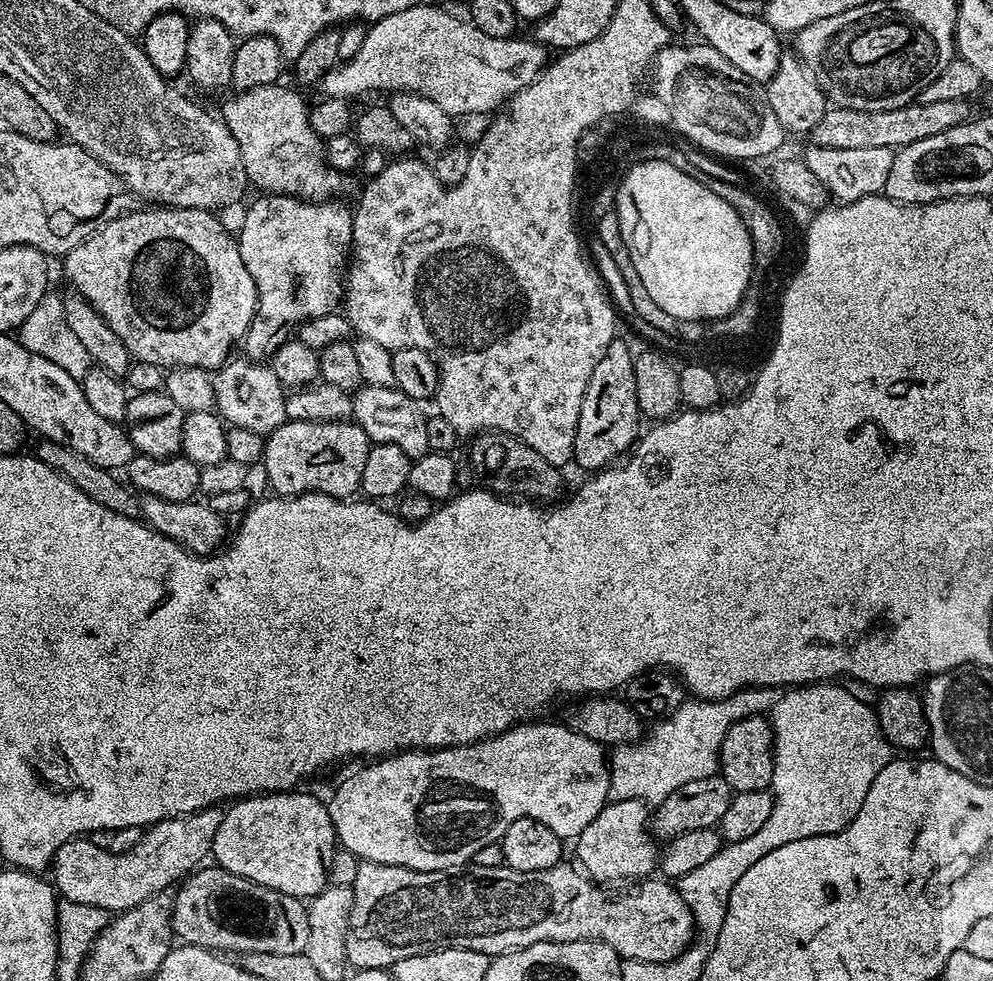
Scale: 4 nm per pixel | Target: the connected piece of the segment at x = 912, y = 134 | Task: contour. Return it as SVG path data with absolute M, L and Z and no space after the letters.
M950 99L934 103L913 102L904 107L895 107L894 110L852 110L849 107L832 106L812 128L810 140L812 144L829 144L838 149L873 146L901 148L967 123L973 115L970 105L968 100Z

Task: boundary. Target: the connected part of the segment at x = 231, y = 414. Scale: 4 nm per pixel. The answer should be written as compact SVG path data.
M233 359L215 373L215 411L229 425L254 430L254 434L267 437L269 432L278 430L278 426L289 420L286 412L286 389L278 382L278 374L274 374L274 370L267 363L239 359Z

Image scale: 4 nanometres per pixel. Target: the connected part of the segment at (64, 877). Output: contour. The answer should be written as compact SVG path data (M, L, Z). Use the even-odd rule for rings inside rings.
M213 806L191 812L189 816L159 820L141 835L134 847L117 856L94 846L88 838L67 840L52 856L51 883L63 899L75 904L98 906L110 914L125 912L154 894L169 891L193 870L199 869L209 859L214 834L218 834L223 817L224 812Z

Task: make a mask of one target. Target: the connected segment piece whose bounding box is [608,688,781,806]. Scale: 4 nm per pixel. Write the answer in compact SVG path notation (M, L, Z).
M746 688L735 692L726 700L685 699L678 710L674 710L674 714L670 714L665 720L655 721L649 727L652 729L649 732L647 729L646 735L635 744L618 744L611 749L609 797L612 800L642 800L645 805L655 806L662 802L662 798L666 798L666 794L674 794L678 786L686 786L686 782L694 782L694 778L717 775L720 770L720 747L726 738L726 730L730 730L736 720L771 713L772 707L780 698L781 693L775 688Z

